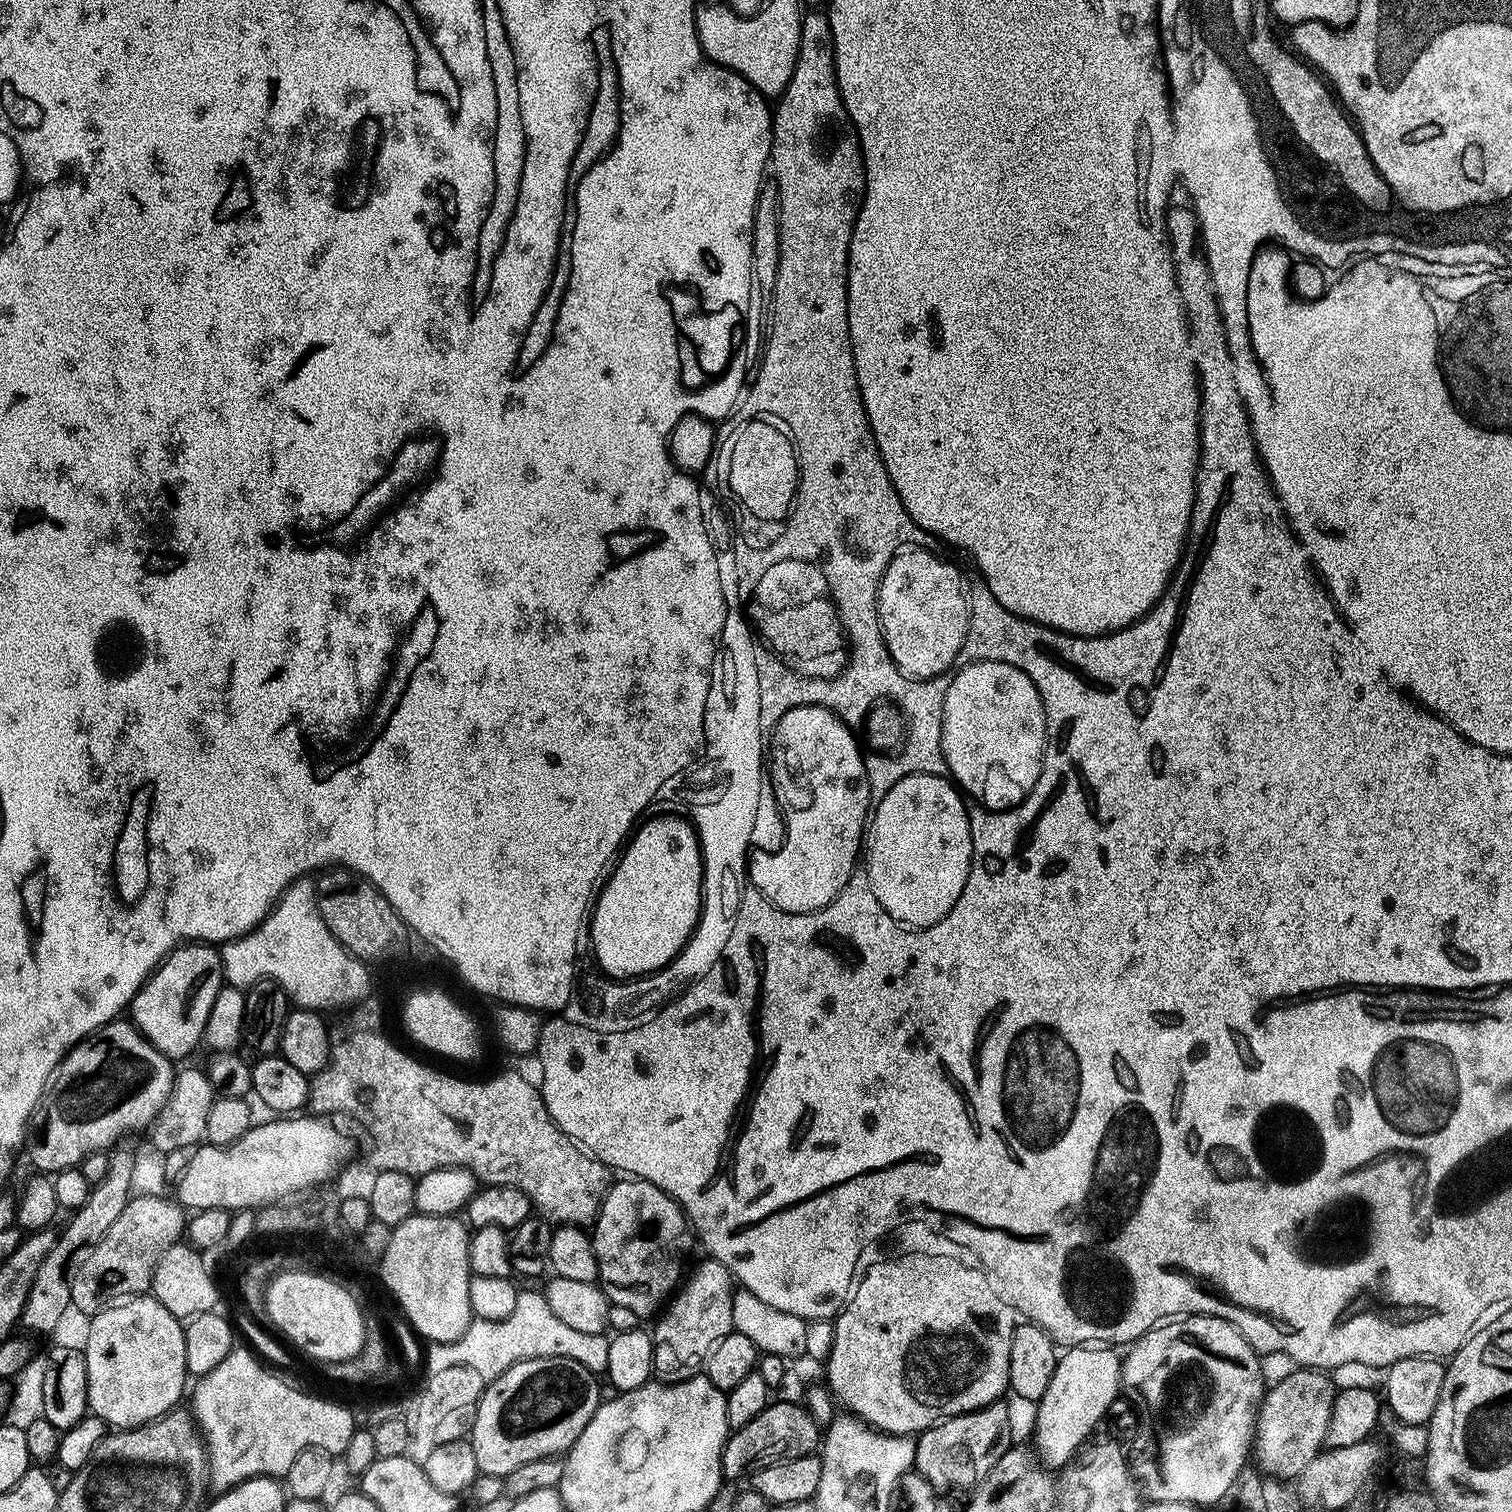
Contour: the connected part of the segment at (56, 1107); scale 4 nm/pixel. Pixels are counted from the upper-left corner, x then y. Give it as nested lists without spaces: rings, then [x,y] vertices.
[[[120,1023],[106,1024],[87,1042],[77,1044],[64,1057],[54,1079],[40,1097],[26,1140],[28,1160],[36,1167],[37,1173],[55,1174],[77,1167],[90,1154],[115,1149],[123,1141],[120,1140],[123,1136],[140,1132],[143,1128],[144,1131],[151,1129],[164,1104],[171,1098],[178,1073],[173,1061],[153,1046],[135,1024]]]

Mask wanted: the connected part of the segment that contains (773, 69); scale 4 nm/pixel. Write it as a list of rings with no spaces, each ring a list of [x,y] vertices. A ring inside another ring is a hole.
[[[761,7],[755,16],[739,16],[736,12],[724,14],[724,38],[702,38],[700,45],[704,55],[713,64],[721,64],[731,72],[737,72],[750,86],[754,86],[766,98],[779,98],[786,90],[796,69],[800,49],[800,34],[790,34],[790,14],[766,14]]]

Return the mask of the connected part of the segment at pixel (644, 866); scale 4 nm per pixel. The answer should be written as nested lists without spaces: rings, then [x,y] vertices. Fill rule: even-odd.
[[[665,814],[664,824],[649,823],[645,828],[652,828],[652,848],[623,851],[590,918],[590,924],[600,924],[600,928],[590,926],[588,930],[593,957],[613,974],[639,973],[665,963],[688,935],[688,924],[693,924],[696,917],[701,869],[695,839],[688,836],[690,826],[672,828],[672,814]],[[648,924],[660,924],[660,928],[648,928]],[[676,924],[684,924],[684,928],[676,928]]]

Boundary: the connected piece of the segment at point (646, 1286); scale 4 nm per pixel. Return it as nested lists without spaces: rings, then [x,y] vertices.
[[[620,1178],[604,1196],[594,1228],[600,1231],[599,1247],[602,1252],[604,1247],[608,1255],[606,1276],[608,1272],[612,1279],[612,1288],[607,1289],[608,1299],[634,1310],[634,1314],[642,1318],[655,1317],[681,1287],[693,1263],[692,1251],[696,1240],[698,1244],[698,1236],[684,1215],[684,1209],[650,1182]]]

